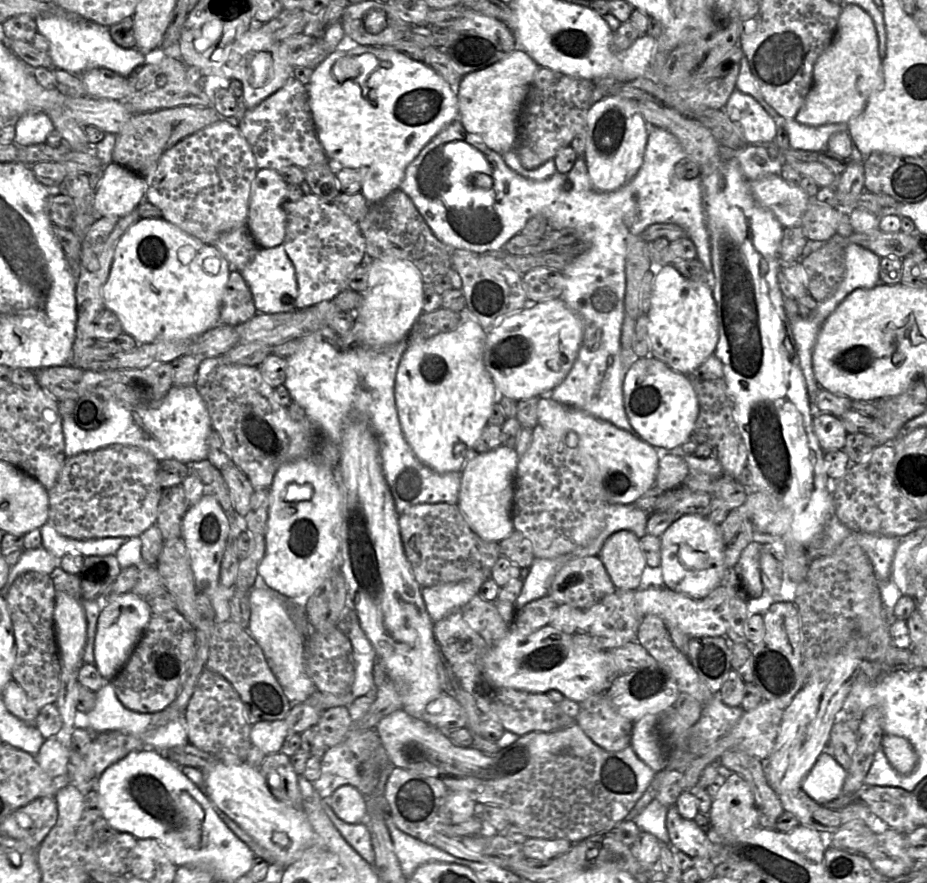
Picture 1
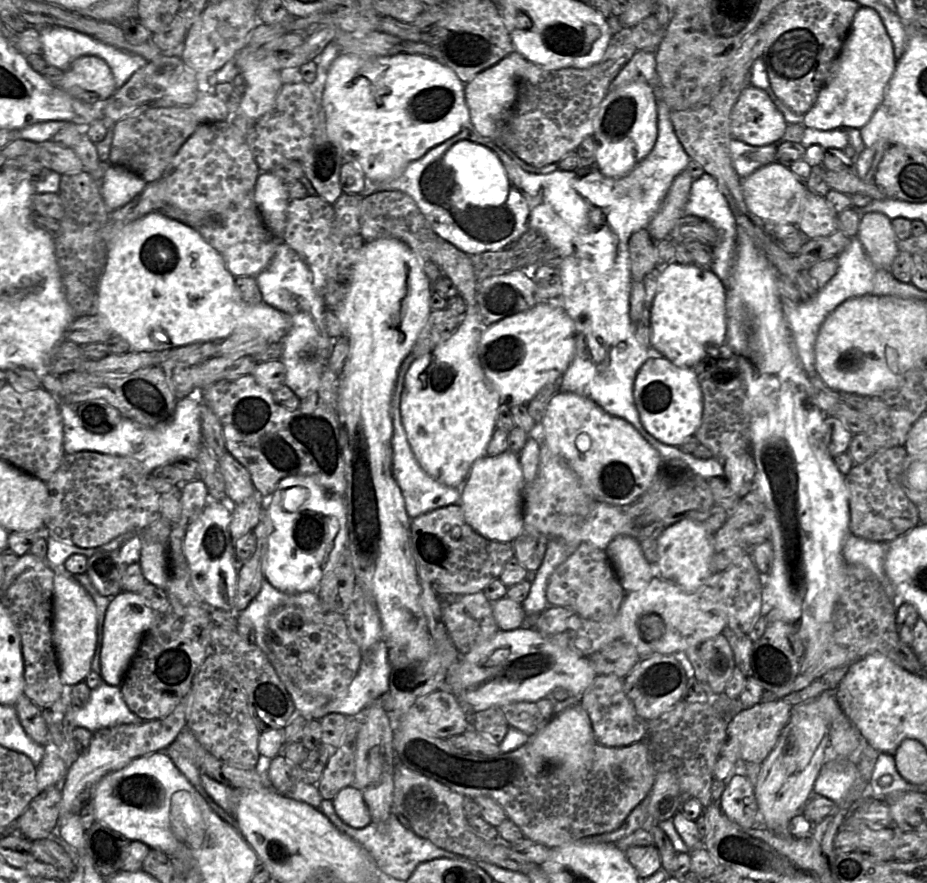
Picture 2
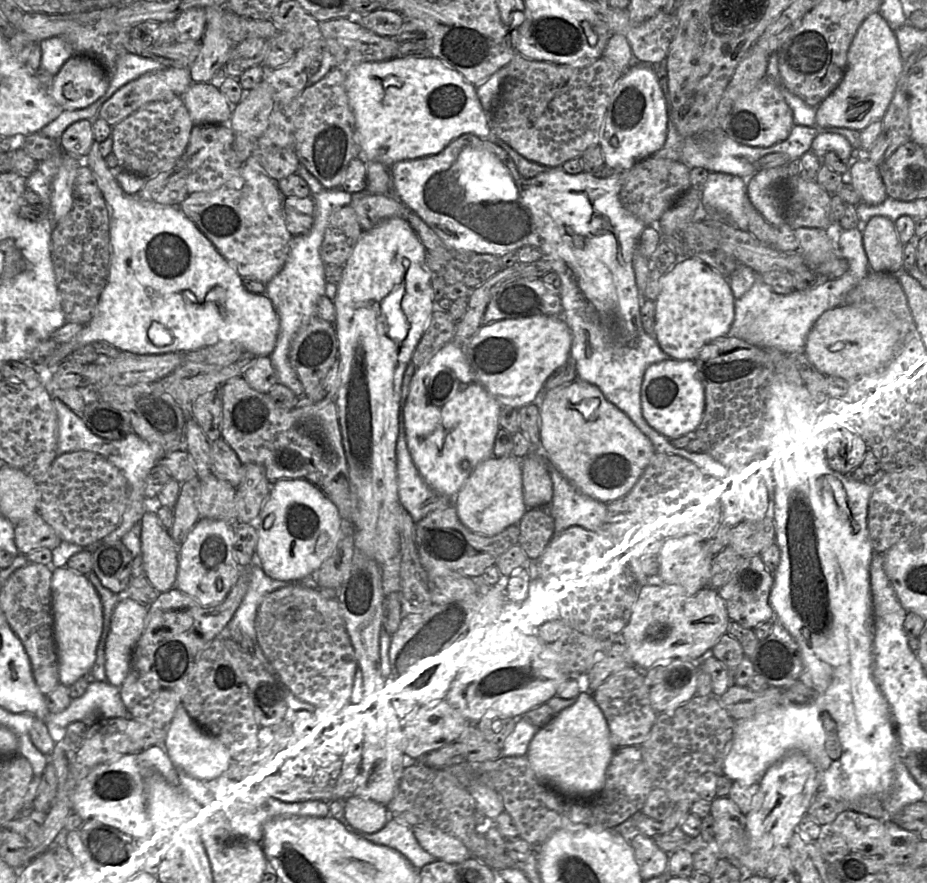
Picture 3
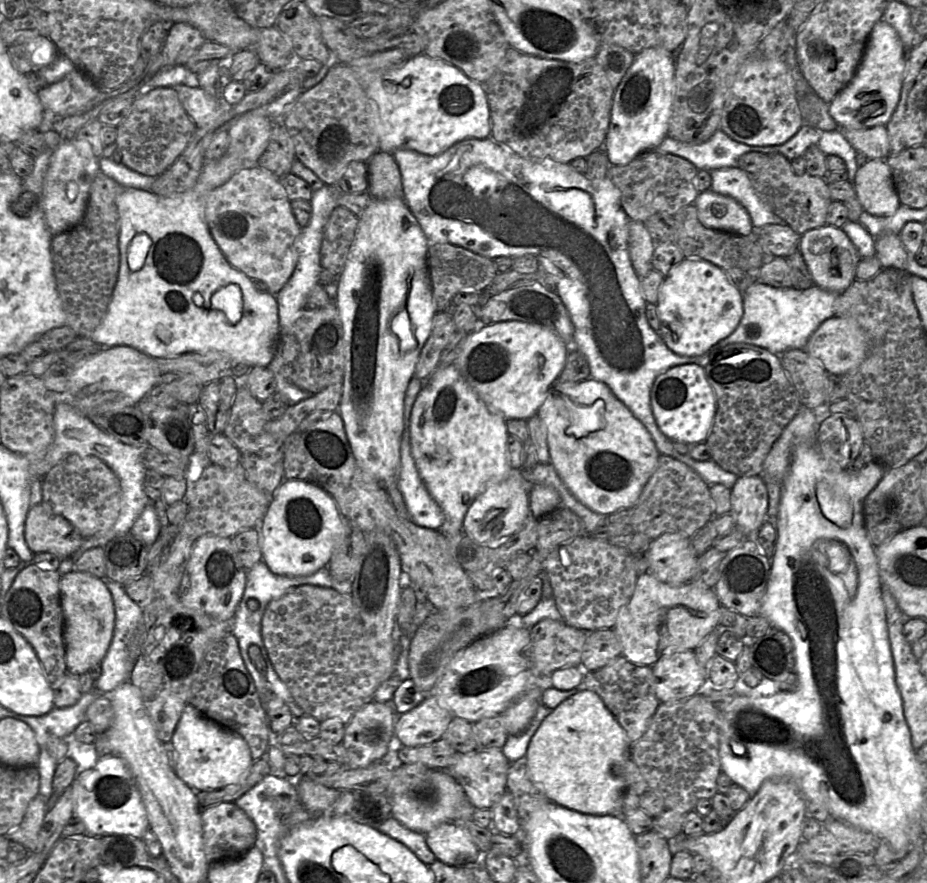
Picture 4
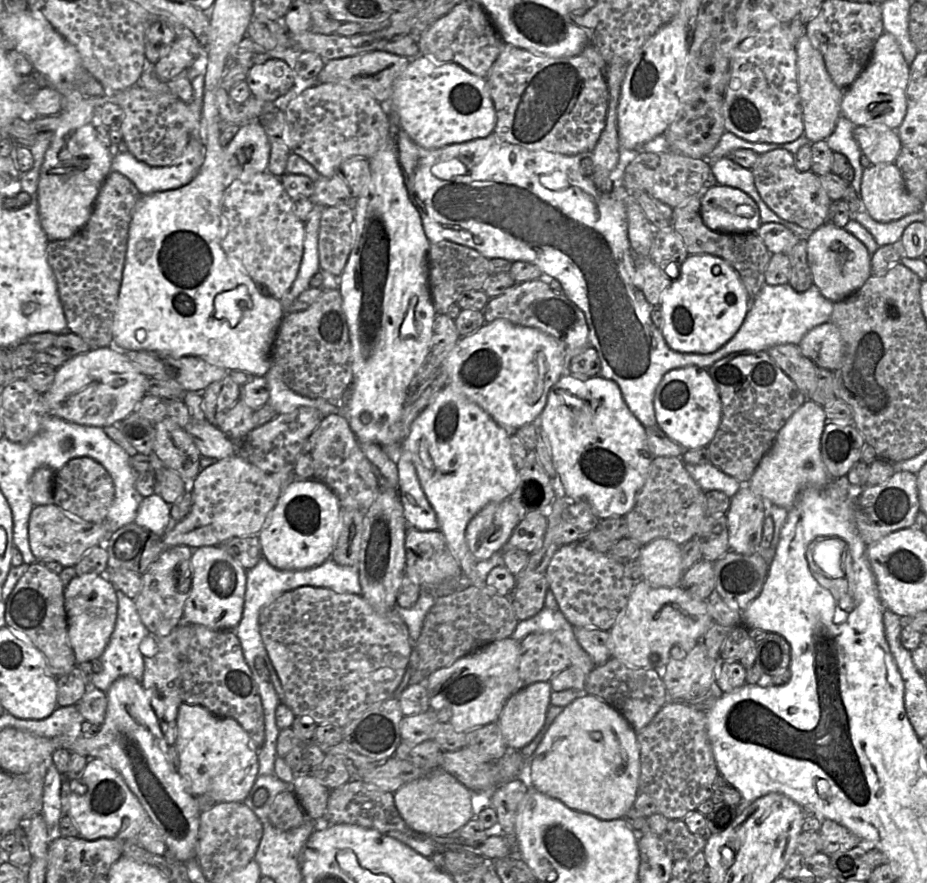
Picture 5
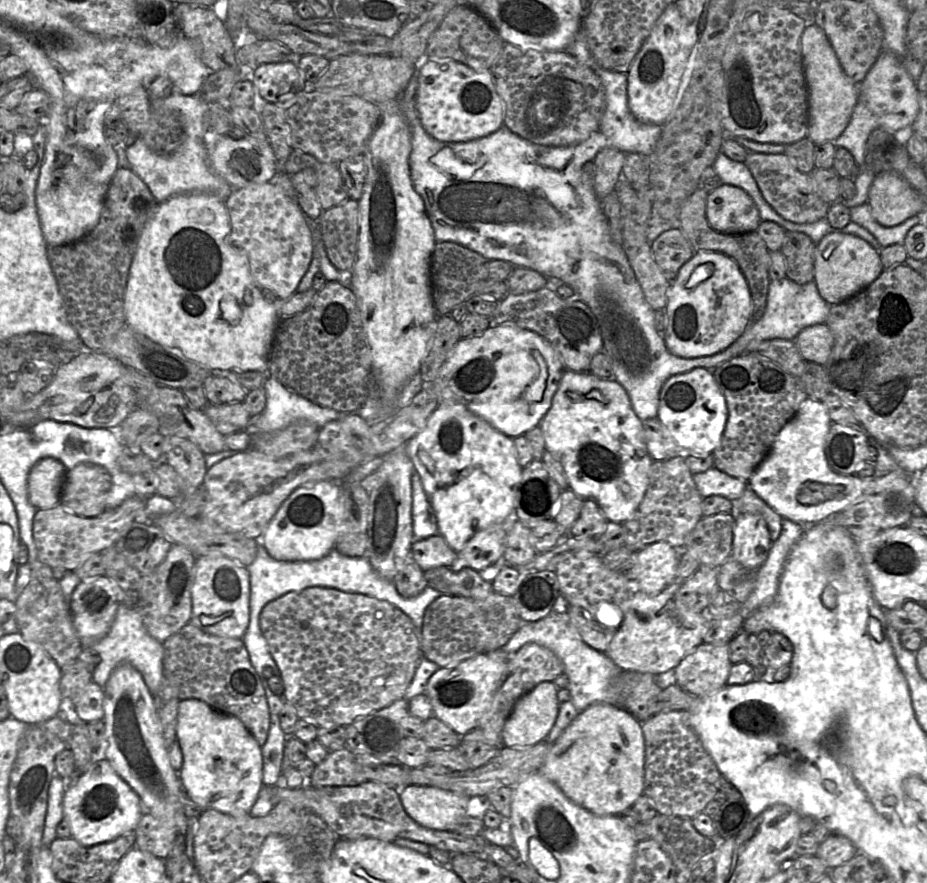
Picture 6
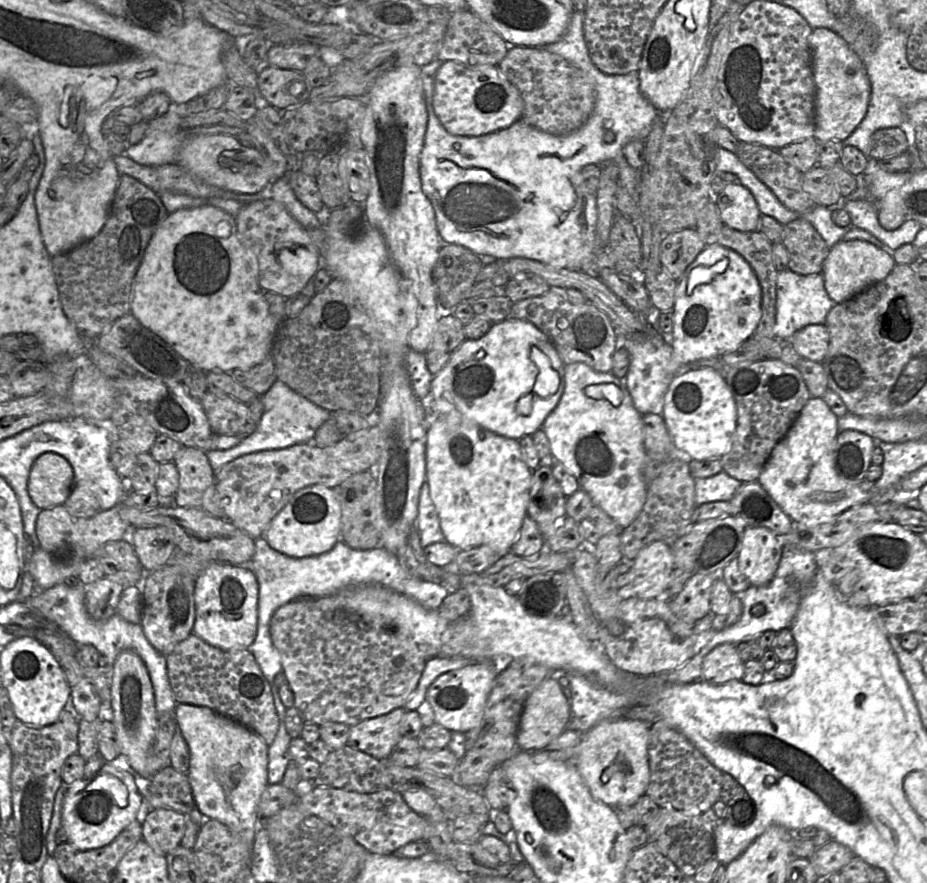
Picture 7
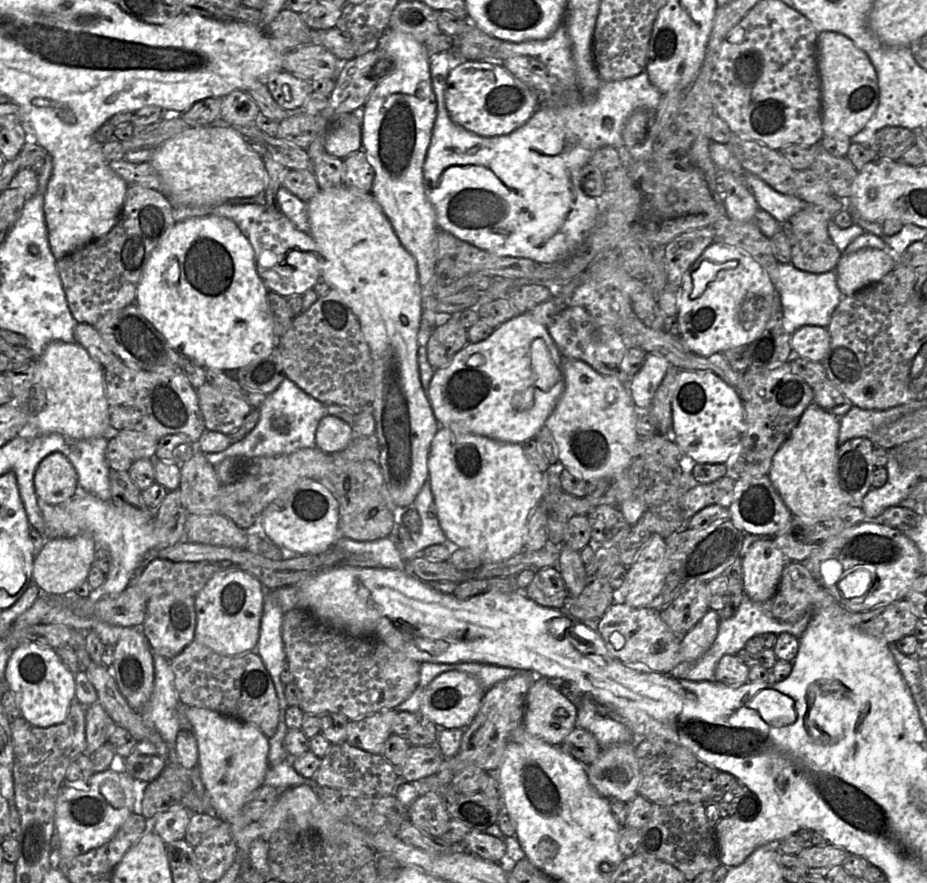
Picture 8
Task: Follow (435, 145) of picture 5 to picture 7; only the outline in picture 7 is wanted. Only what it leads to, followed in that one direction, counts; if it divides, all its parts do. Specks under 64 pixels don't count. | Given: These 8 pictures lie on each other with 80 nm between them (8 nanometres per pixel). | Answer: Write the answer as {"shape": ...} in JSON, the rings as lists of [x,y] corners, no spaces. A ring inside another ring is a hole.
{"shape":[[[444,61],[434,82],[433,110],[442,126],[454,136],[475,137],[505,129],[521,119],[523,102],[518,90],[497,65],[466,65]]]}

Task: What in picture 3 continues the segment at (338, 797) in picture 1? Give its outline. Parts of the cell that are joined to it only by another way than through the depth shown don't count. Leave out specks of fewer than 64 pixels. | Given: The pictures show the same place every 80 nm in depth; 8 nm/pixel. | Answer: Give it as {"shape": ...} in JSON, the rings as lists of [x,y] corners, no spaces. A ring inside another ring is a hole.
{"shape":[[[360,795],[340,800],[344,821],[351,827],[371,833],[381,829],[388,820],[387,806]]]}

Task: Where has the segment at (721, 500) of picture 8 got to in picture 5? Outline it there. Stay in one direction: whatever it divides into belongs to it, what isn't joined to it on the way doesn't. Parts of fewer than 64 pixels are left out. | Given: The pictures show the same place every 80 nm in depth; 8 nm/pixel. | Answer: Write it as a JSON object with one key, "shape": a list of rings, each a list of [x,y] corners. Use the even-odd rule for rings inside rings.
{"shape":[[[708,463],[708,464],[704,464],[704,465],[685,464],[685,467],[686,467],[688,473],[691,475],[691,477],[695,480],[695,482],[705,492],[709,492],[709,491],[712,491],[712,490],[718,490],[718,491],[721,491],[721,492],[725,493],[729,497],[733,497],[738,492],[738,490],[743,486],[743,484],[747,484],[747,483],[741,483],[736,478],[724,473],[719,468],[714,466],[712,463]]]}

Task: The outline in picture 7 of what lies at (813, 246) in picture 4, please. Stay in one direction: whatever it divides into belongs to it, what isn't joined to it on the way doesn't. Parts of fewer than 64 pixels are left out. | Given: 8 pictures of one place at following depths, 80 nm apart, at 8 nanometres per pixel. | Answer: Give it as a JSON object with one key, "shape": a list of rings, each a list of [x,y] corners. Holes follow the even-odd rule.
{"shape":[[[844,240],[830,248],[822,275],[825,289],[835,303],[844,302],[869,286],[883,280],[896,266],[892,253],[864,240]]]}

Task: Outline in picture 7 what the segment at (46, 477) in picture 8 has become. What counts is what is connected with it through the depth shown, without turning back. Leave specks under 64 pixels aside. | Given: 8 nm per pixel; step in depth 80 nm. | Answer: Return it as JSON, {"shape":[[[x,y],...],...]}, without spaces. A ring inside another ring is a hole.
{"shape":[[[47,452],[34,462],[28,480],[28,492],[41,510],[63,505],[74,485],[74,470],[69,461],[57,453]]]}

